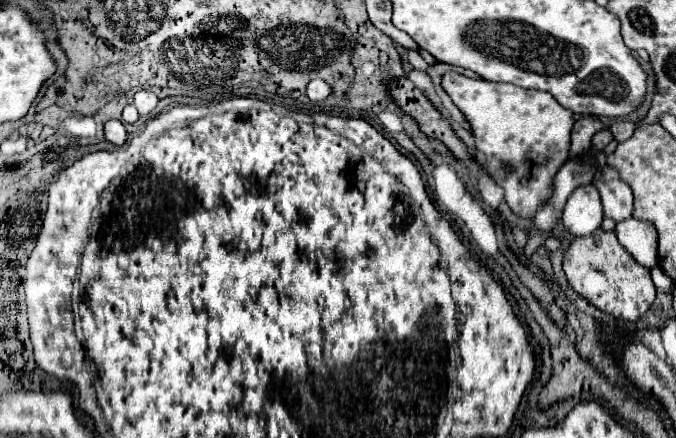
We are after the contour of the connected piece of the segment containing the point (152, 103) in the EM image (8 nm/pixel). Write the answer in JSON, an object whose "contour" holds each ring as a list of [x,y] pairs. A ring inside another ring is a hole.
{"contour":[[[140,90],[134,94],[134,106],[138,108],[140,116],[148,116],[158,106],[158,96],[150,90]]]}

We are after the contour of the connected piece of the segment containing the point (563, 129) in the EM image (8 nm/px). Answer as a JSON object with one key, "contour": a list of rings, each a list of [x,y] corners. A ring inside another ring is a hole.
{"contour":[[[458,72],[444,74],[442,86],[470,124],[476,150],[484,156],[486,172],[504,190],[510,210],[524,220],[534,220],[538,208],[552,198],[554,174],[570,160],[572,112],[562,108],[550,92],[486,82]]]}

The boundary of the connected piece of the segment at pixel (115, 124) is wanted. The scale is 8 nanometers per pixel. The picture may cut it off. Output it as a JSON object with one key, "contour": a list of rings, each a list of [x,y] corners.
{"contour":[[[108,120],[104,124],[104,136],[108,142],[116,144],[116,146],[122,146],[126,142],[126,128],[120,120]]]}

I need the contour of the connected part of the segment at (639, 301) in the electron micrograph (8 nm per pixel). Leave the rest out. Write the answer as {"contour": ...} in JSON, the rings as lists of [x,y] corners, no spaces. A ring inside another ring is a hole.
{"contour":[[[596,230],[590,236],[574,238],[564,252],[564,272],[570,286],[582,298],[586,298],[598,310],[614,318],[622,318],[626,322],[642,318],[656,296],[650,270],[632,260],[632,256],[620,246],[614,232]]]}

